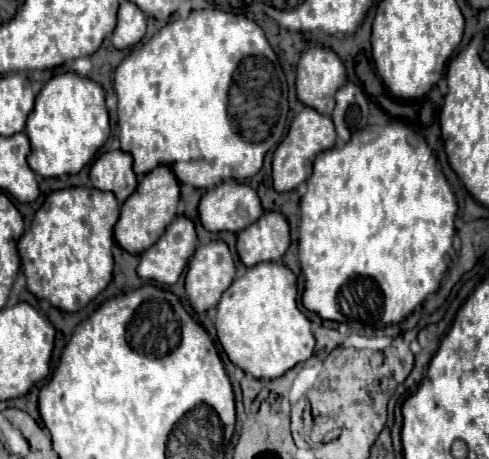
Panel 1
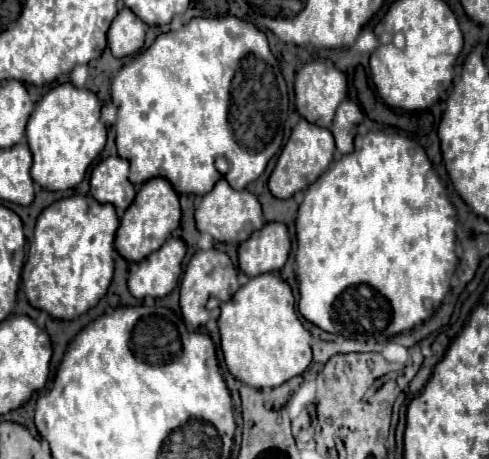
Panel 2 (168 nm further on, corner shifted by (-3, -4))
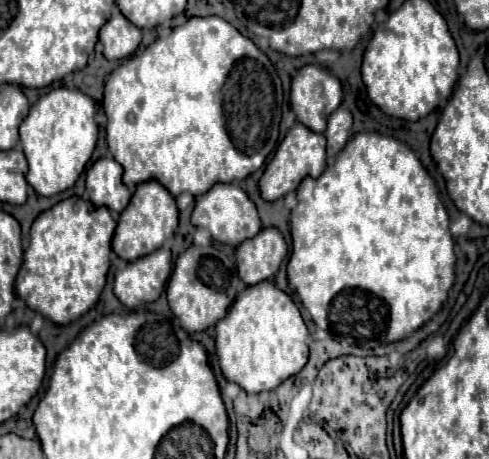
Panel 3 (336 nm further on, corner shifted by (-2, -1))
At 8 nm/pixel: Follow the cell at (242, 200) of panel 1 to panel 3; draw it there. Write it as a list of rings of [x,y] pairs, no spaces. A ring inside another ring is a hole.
[[[231,183],[213,185],[207,193],[203,193],[195,203],[191,223],[195,227],[205,227],[215,241],[227,243],[233,247],[243,243],[245,239],[255,237],[261,231],[261,219],[259,219],[257,207],[253,205],[253,201],[247,197],[247,193],[241,187]]]

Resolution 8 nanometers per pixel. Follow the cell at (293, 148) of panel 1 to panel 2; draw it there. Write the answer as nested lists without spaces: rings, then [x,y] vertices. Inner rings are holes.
[[[302,118],[294,126],[288,144],[282,148],[282,152],[276,160],[276,168],[268,178],[268,190],[272,192],[272,196],[292,198],[294,192],[308,188],[308,184],[312,184],[330,166],[334,150],[336,150],[336,146],[334,146],[334,140],[332,140],[332,132],[328,128],[320,128],[316,124],[308,124]]]

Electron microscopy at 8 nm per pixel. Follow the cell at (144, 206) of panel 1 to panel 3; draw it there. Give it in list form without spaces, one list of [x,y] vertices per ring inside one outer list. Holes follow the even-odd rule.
[[[145,181],[137,185],[131,203],[119,215],[117,231],[113,237],[113,251],[125,261],[135,261],[139,257],[145,257],[147,253],[157,251],[165,243],[165,239],[169,239],[177,229],[177,215],[179,209],[173,195],[167,193],[167,189],[159,185],[159,181]]]

